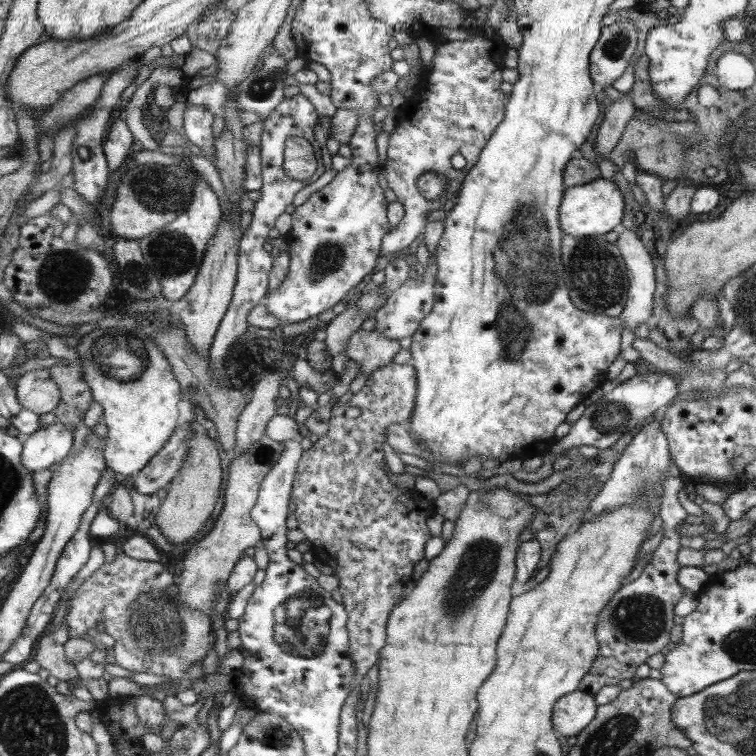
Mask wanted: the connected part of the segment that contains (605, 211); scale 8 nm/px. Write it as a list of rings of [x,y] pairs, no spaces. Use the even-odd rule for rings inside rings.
[[[596,178],[588,184],[568,188],[559,216],[564,231],[572,236],[596,236],[621,227],[625,198],[620,186],[611,179]]]

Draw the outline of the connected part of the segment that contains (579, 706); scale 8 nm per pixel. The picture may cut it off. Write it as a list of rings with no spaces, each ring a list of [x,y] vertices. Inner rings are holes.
[[[582,690],[559,698],[554,708],[554,726],[562,736],[578,736],[598,716],[595,697]]]

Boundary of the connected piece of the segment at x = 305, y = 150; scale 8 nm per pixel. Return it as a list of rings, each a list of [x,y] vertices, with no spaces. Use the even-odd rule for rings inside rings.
[[[300,136],[288,138],[283,155],[283,169],[294,181],[306,181],[318,170],[316,148]]]

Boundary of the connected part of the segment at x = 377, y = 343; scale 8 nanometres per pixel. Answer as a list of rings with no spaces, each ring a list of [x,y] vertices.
[[[359,327],[346,342],[346,362],[358,364],[358,376],[370,376],[394,360],[400,352],[400,341],[386,337],[376,329],[364,331]]]

